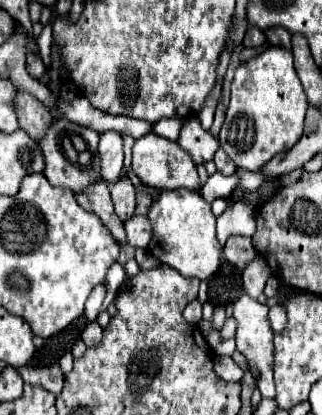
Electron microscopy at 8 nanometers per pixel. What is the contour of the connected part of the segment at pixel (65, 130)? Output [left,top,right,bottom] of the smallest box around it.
[38,119,100,191]

